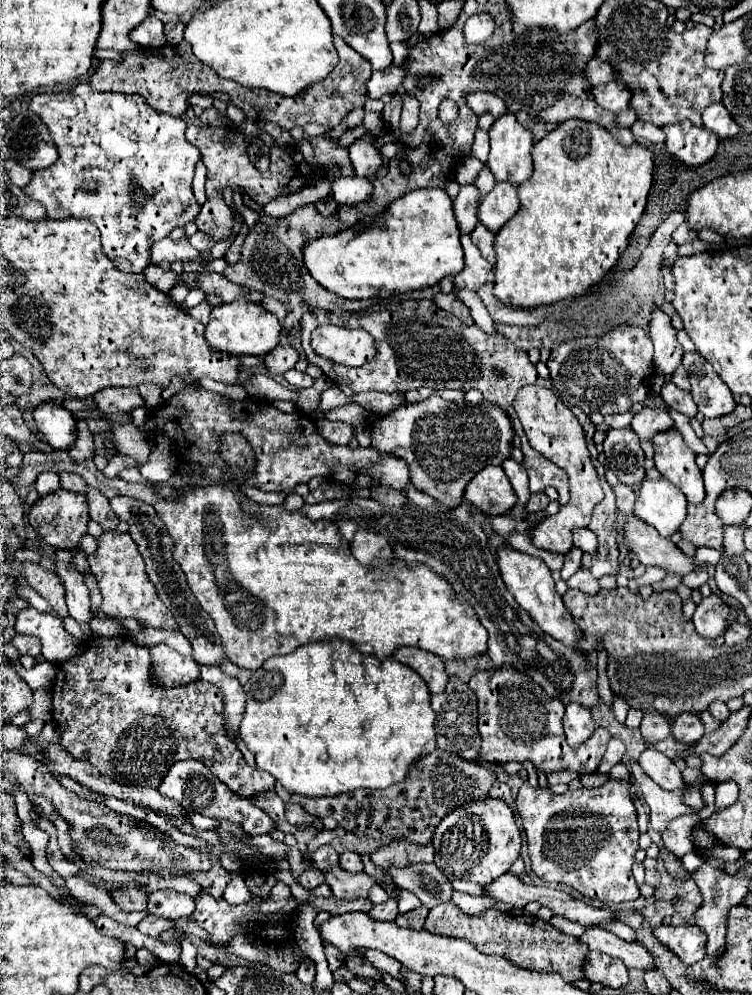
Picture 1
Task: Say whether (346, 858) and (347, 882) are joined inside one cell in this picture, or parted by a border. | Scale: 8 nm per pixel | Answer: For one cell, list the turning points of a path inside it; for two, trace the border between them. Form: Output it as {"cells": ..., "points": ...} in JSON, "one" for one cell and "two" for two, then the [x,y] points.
{"cells":"two","points":[[339,866],[345,869],[345,871],[354,874],[364,871]]}

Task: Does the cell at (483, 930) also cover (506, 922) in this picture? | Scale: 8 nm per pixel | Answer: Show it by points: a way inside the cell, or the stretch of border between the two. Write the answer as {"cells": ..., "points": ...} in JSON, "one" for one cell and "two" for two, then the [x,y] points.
{"cells":"one","points":[[495,934]]}

